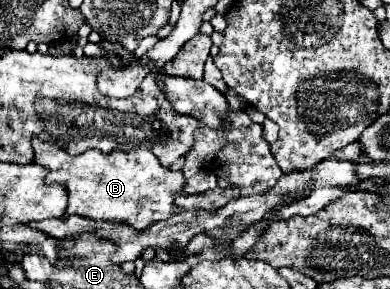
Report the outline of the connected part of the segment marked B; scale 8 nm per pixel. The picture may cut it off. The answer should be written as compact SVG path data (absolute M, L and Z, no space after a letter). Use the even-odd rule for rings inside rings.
M33 138L35 162L49 168L47 182L63 182L69 190L69 206L65 216L79 214L93 220L121 220L137 230L149 228L157 220L169 220L179 212L175 198L183 196L185 176L159 164L157 156L145 148L133 148L129 152L113 150L111 154L99 150L87 150L79 156L71 156L53 142Z

